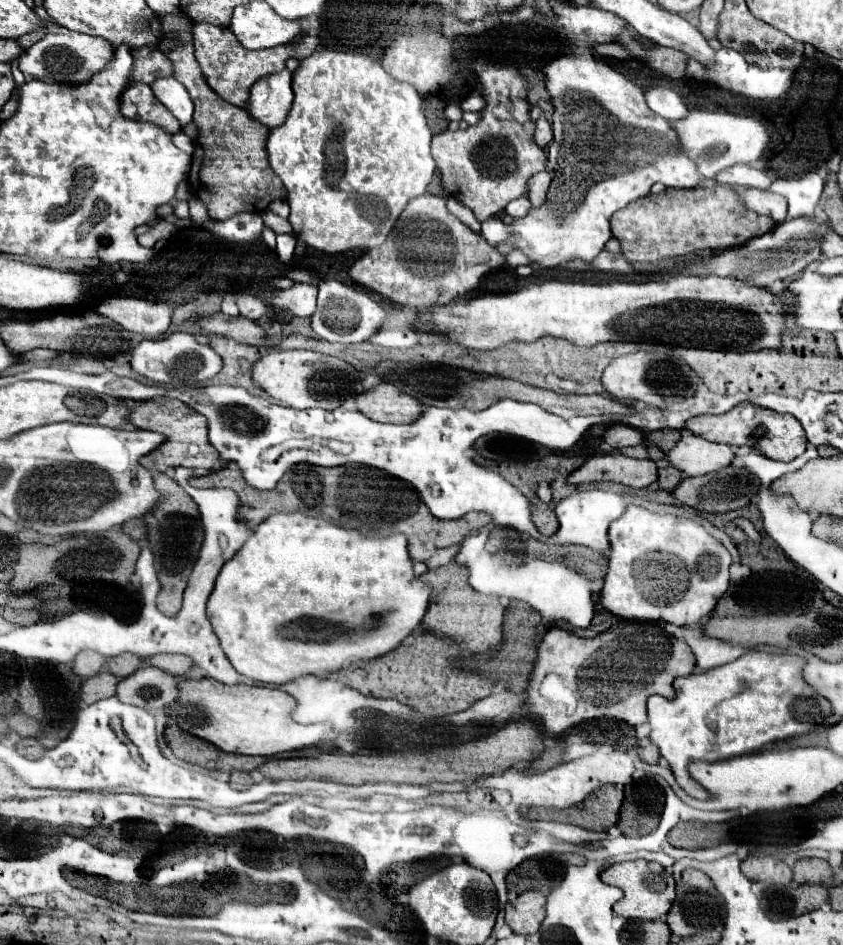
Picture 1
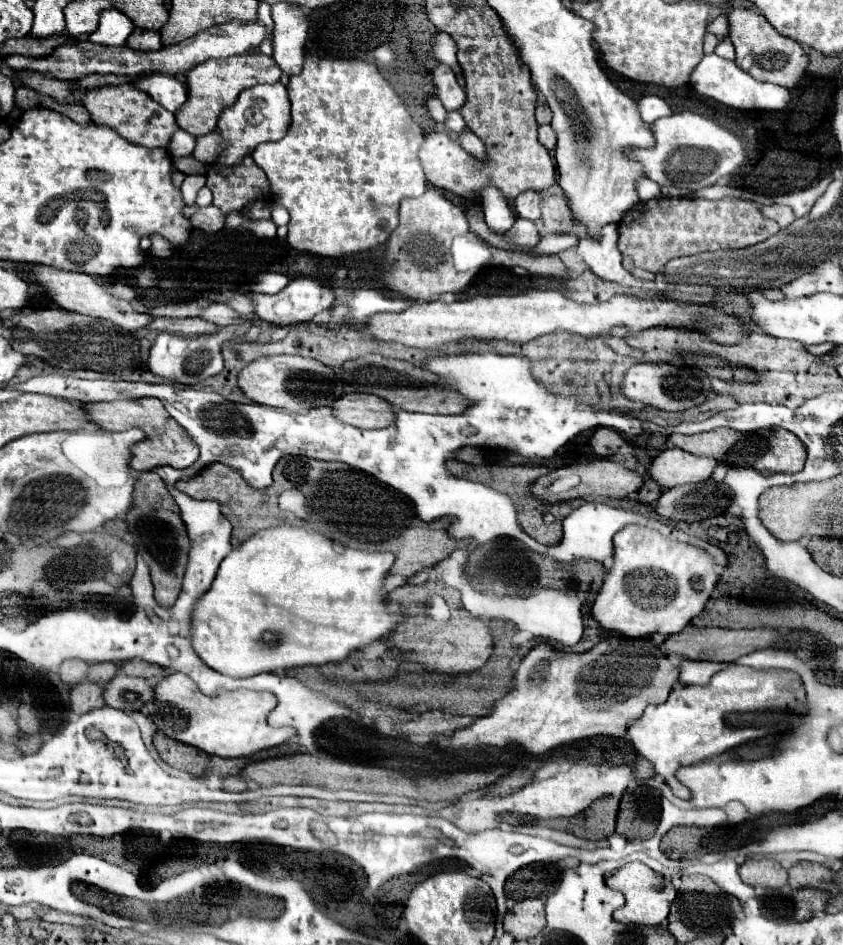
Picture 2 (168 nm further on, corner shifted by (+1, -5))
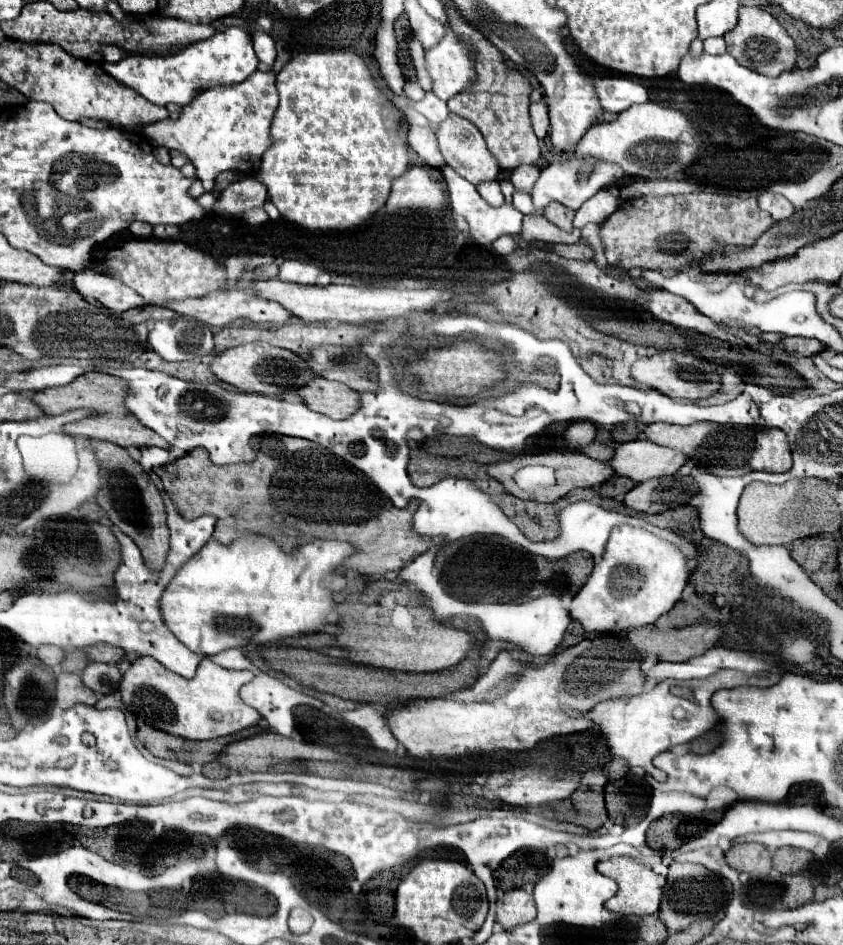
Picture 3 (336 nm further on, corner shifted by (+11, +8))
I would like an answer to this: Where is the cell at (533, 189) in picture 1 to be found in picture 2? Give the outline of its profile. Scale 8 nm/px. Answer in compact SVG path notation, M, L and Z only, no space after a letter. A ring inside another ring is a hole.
M545 194L541 204L541 224L547 232L561 232L569 234L577 230L577 222L561 196L549 196Z

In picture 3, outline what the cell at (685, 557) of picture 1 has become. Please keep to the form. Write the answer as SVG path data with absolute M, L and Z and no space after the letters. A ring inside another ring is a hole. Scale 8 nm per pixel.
M619 525L609 535L601 563L573 597L569 613L587 633L619 633L629 627L653 625L681 599L689 575L689 559L677 545L641 527Z

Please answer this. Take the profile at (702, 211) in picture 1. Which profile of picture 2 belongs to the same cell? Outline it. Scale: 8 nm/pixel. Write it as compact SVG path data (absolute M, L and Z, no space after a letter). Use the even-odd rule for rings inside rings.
M659 198L637 204L627 212L619 222L619 250L623 254L623 266L631 272L633 268L643 268L653 274L659 274L665 264L673 258L693 256L701 252L713 250L729 250L729 248L747 248L759 244L779 232L777 222L761 216L761 210L755 202L723 198L723 200L703 200L703 198Z

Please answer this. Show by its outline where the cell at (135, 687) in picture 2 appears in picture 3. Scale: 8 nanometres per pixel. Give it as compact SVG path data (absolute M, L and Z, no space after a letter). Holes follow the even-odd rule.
M89 663L81 675L83 683L95 691L97 695L111 695L119 689L123 673L115 665L105 663Z

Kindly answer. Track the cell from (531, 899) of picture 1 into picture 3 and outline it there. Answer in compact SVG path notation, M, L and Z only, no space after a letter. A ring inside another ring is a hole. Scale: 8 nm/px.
M511 889L503 899L497 901L497 923L503 929L513 929L517 925L535 919L533 895L525 889Z

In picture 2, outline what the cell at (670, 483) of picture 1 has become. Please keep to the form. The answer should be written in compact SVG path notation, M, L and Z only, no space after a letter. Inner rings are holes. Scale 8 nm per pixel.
M645 480L637 492L637 500L643 504L653 504L659 496L661 496L661 488L657 488L657 484L653 484L651 480Z

